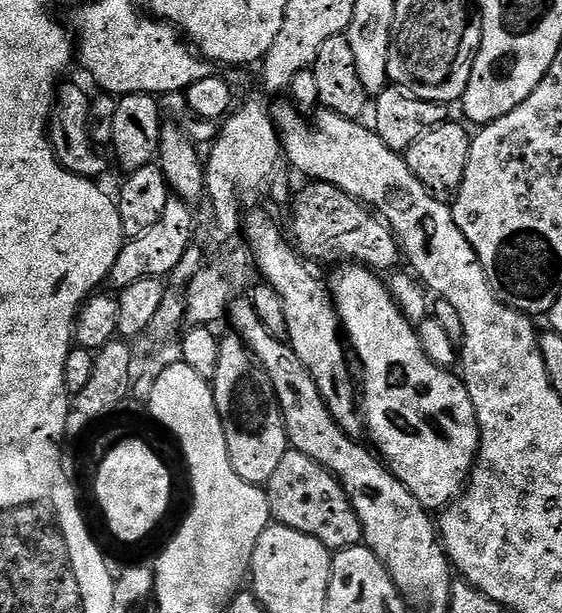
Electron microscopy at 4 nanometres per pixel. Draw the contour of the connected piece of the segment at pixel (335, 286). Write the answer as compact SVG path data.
M347 261L332 271L335 272L329 278L331 298L335 300L346 342L354 358L356 355L363 366L361 410L366 438L372 439L370 442L374 450L387 468L395 474L396 479L403 482L409 493L413 493L413 497L417 497L417 501L421 501L428 512L442 512L451 500L463 494L467 480L471 478L471 470L475 467L479 452L479 422L473 401L462 378L454 370L439 367L427 356L412 320L403 314L395 302L395 296L391 294L390 286L382 283L372 268L356 261Z

